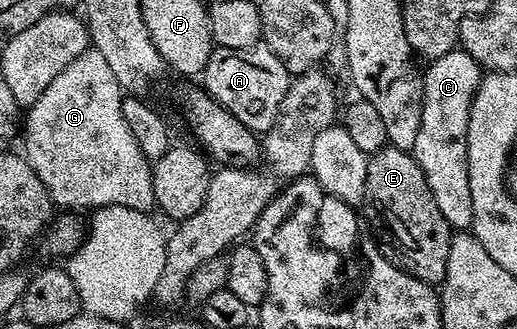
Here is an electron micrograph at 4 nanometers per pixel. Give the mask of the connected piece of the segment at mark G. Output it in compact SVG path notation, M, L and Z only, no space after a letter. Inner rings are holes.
M88 48L73 64L41 92L31 107L28 107L23 120L21 139L25 151L23 156L37 172L41 184L51 194L52 203L59 206L76 206L79 210L94 211L101 206L124 206L130 210L150 211L155 206L152 163L141 152L129 124L125 124L123 99L125 91L120 86L113 68L109 68L105 56L93 48Z

